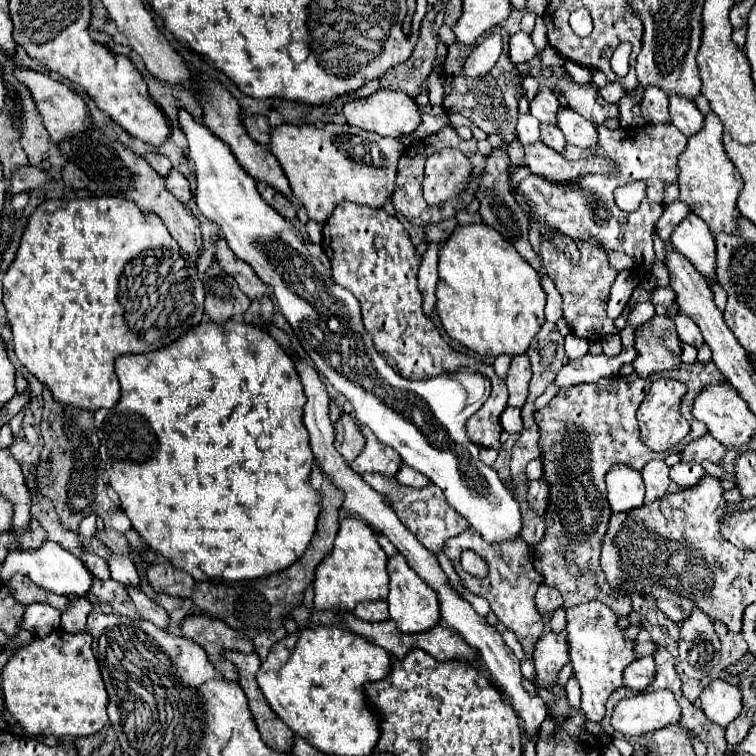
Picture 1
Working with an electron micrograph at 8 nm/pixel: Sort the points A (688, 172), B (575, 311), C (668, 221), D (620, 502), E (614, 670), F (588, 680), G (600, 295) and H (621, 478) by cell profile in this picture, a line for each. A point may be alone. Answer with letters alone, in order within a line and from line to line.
A
B G
C
D H
E F

